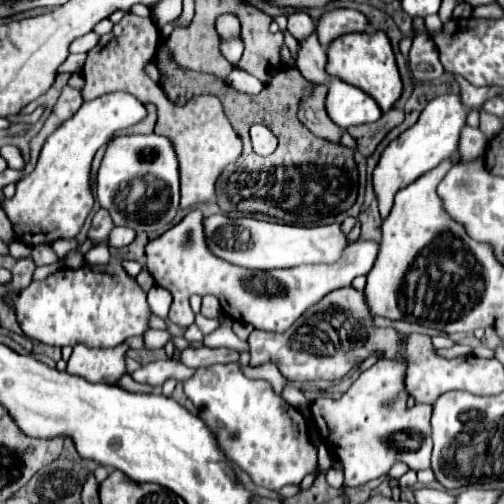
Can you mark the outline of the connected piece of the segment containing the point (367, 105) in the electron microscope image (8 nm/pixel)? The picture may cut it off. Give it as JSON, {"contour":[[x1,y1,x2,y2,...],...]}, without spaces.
{"contour":[[340,78,330,82,326,110,332,122,336,122,340,128,376,122,382,116,382,110,372,96]]}

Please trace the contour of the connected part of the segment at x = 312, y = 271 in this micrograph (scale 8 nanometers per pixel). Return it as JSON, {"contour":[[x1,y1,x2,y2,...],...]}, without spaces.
{"contour":[[188,212,176,226,166,230,162,236,154,238,146,246,146,266,158,286,172,292,174,302,168,314,168,320,178,326,190,326,194,312,190,308,192,294,212,294,220,300,222,310,232,320,242,320,252,324,258,330,268,330,280,334,296,322,312,304,320,302,328,292,348,286,356,276,368,274,378,258,380,244,376,240,356,240,344,248,344,254,334,264,316,264,316,266,296,266,286,270,246,270,232,266,216,258,206,242,202,228,202,212]]}

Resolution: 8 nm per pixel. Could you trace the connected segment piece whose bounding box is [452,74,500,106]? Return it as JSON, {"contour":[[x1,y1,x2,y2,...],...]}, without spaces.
{"contour":[[452,74,452,78,458,82,460,86,460,96,462,96,462,102,464,106,482,106,488,98,492,96,498,96,500,94,500,88,496,86,484,86,484,88,476,88,472,86,468,80]]}

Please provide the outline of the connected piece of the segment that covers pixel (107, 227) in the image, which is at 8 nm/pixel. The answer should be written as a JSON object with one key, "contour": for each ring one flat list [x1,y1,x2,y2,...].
{"contour":[[102,208,102,210,96,212,96,218,92,220,92,228,90,228,88,236,94,238,94,240,104,240,104,238,108,238,108,234,112,230,114,230,114,222,112,222,108,210]]}

